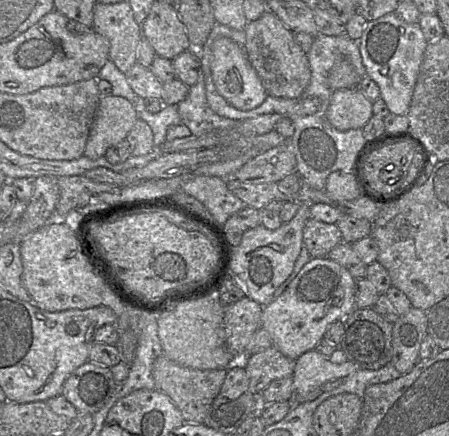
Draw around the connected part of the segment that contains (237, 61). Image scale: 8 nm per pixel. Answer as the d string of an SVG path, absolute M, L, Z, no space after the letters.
M222 37L214 41L211 72L219 94L238 110L253 110L259 107L268 96L261 79L248 59L244 47L229 38Z

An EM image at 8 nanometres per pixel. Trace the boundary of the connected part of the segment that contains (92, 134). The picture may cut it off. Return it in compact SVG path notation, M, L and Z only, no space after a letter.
M113 95L102 96L90 128L83 156L91 160L104 156L111 146L126 140L137 119L138 114L134 105L126 98Z

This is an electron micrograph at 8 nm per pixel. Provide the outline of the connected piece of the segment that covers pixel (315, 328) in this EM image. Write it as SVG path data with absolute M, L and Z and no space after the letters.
M328 257L311 258L279 297L262 306L261 328L270 334L272 346L295 361L305 352L314 350L330 324L343 321L356 309L355 280L347 269Z

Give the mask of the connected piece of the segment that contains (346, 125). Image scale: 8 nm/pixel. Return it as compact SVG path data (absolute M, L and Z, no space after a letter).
M359 87L335 90L331 94L326 117L339 131L362 129L374 115L372 104Z

